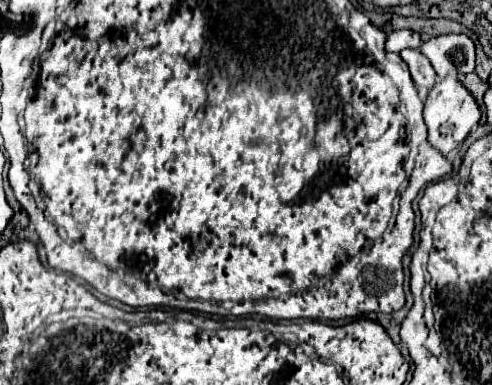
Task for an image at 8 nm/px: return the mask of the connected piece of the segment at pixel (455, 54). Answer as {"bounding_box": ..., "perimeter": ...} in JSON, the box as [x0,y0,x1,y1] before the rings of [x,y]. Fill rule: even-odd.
{"bounding_box":[420,34,476,78],"perimeter":[[[466,34],[436,36],[422,44],[420,52],[432,62],[440,78],[448,74],[470,74],[476,68],[474,42]]]}

